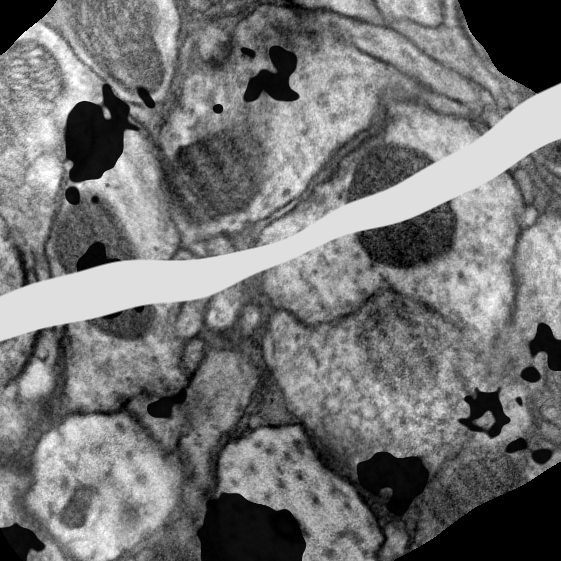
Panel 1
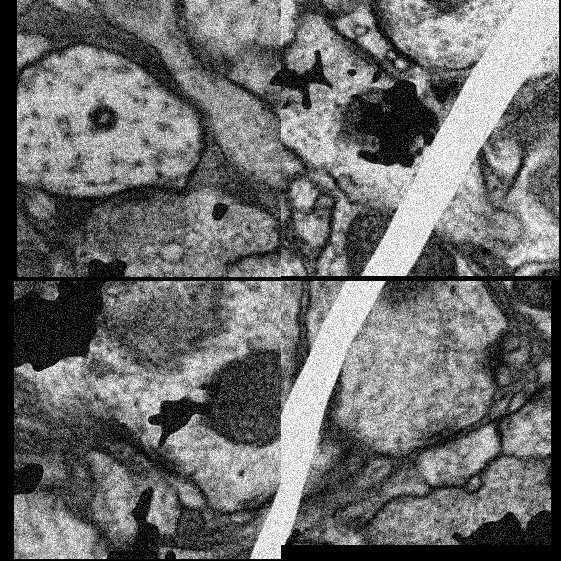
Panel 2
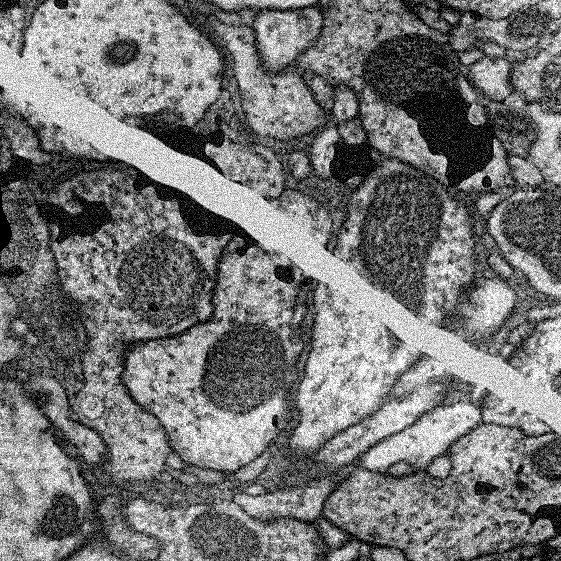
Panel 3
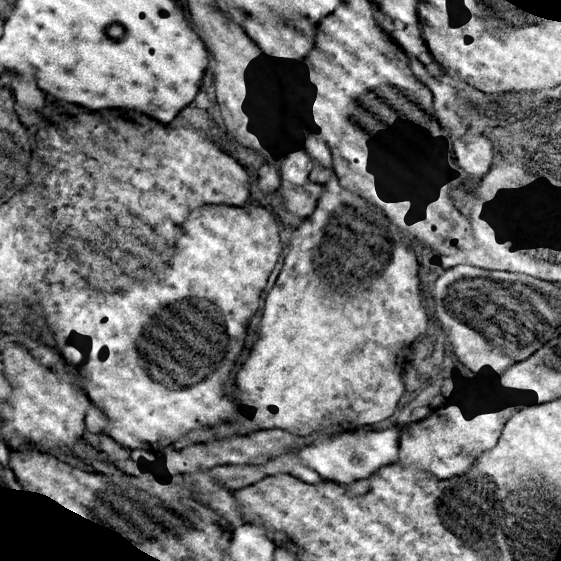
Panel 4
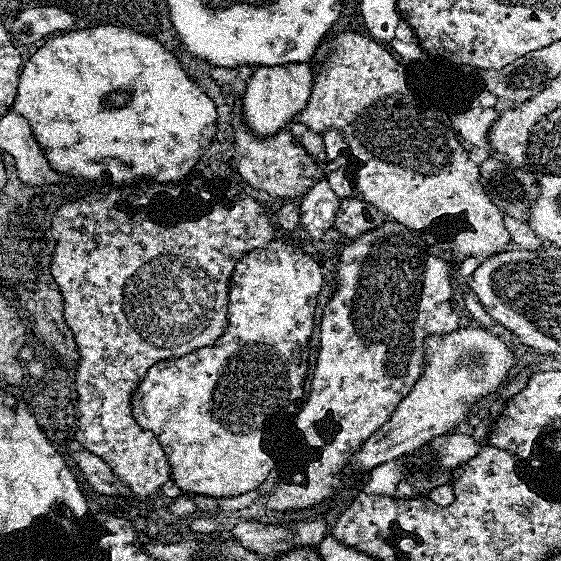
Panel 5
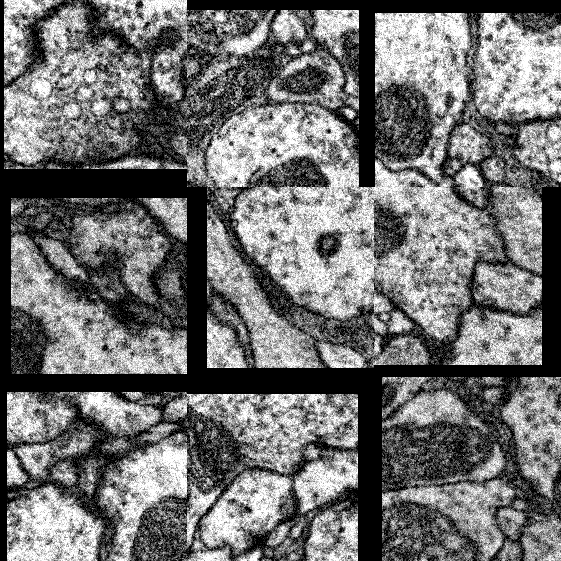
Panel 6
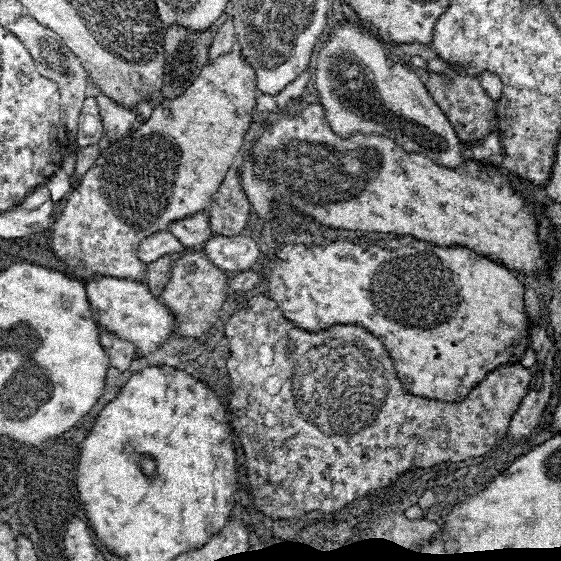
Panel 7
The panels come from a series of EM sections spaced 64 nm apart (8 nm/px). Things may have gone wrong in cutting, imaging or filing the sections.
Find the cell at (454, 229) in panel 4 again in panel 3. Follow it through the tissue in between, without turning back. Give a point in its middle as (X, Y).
(524, 172)

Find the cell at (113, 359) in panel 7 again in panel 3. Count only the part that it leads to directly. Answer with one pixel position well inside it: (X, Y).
(242, 17)

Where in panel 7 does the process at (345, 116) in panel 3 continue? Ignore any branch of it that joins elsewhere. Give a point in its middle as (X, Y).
(151, 249)

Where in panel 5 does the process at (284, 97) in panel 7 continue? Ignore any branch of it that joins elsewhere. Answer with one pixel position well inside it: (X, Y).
(473, 303)

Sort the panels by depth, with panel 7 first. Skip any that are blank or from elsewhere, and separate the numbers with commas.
7, 5, 3, 1, 4, 2, 6

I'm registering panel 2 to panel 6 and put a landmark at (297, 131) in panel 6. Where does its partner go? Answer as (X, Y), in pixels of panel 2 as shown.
(449, 41)

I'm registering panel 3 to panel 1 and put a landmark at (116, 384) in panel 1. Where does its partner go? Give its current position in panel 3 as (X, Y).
(341, 13)

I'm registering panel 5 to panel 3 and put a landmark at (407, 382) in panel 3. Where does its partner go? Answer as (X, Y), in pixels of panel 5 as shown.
(410, 410)

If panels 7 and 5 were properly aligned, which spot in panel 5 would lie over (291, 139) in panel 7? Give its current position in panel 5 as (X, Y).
(421, 289)

